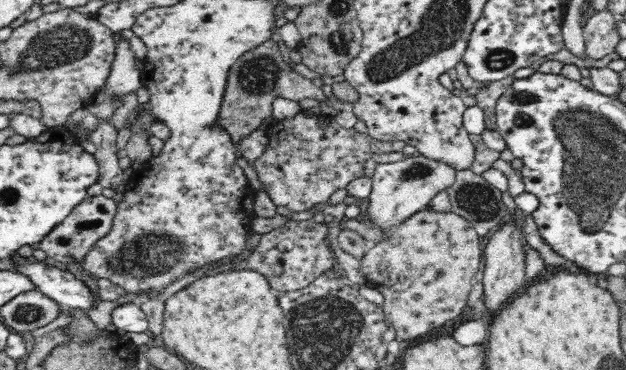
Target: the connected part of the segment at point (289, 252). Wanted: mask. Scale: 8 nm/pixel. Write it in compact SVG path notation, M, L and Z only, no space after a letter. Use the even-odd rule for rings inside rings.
M313 219L300 222L291 220L286 226L274 229L269 234L263 234L251 256L228 267L237 270L255 270L263 274L273 291L279 294L299 291L329 271L335 264L334 253L326 239L327 230L329 230L327 225L317 224Z

